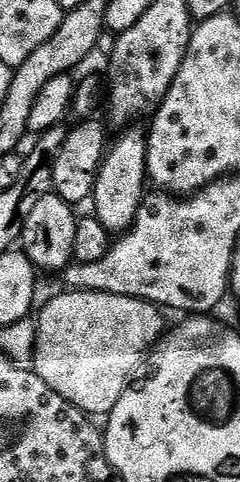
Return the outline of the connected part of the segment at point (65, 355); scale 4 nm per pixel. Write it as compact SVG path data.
M70 290L65 293L56 295L43 308L39 315L37 313L38 344L34 349L34 365L32 369L34 373L40 376L40 380L44 380L44 384L48 384L48 388L52 388L52 392L64 396L64 400L68 400L73 406L83 410L85 414L91 416L99 416L98 414L108 416L112 412L112 408L116 408L120 396L126 391L126 387L130 385L132 379L135 377L134 369L141 362L143 365L144 359L163 337L164 331L167 329L166 322L162 319L163 311L155 306L153 302L145 302L143 298L129 298L128 296L120 296L119 294L97 294L95 290Z

